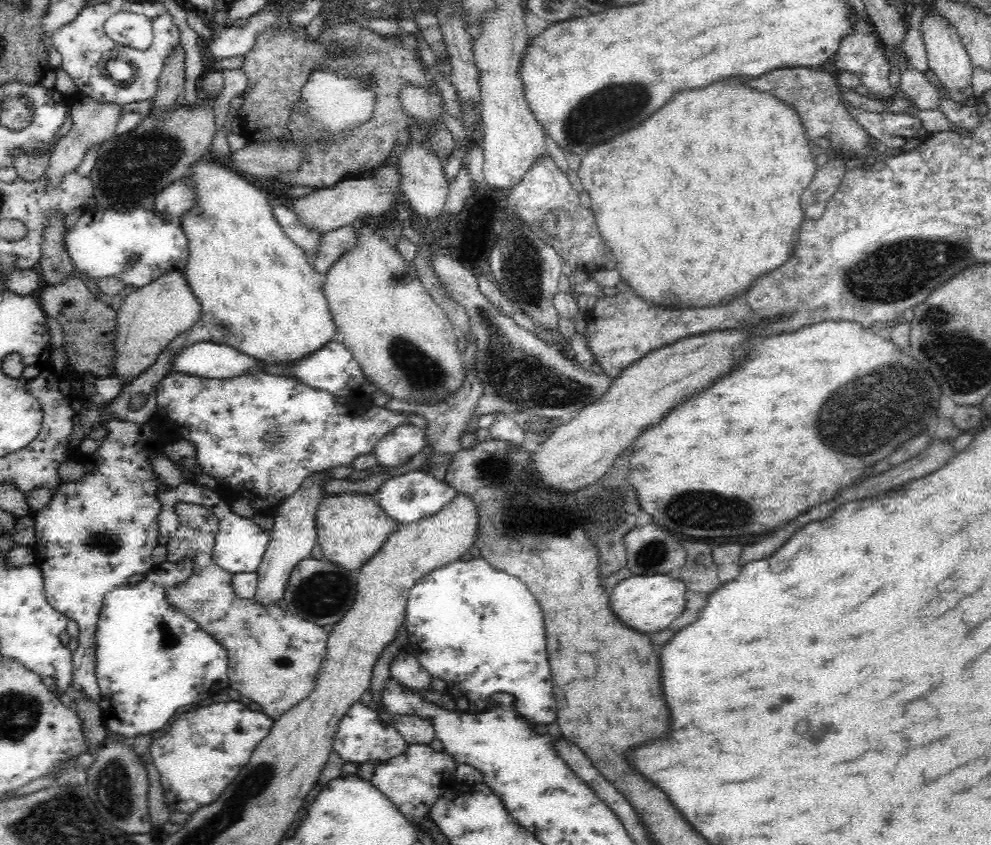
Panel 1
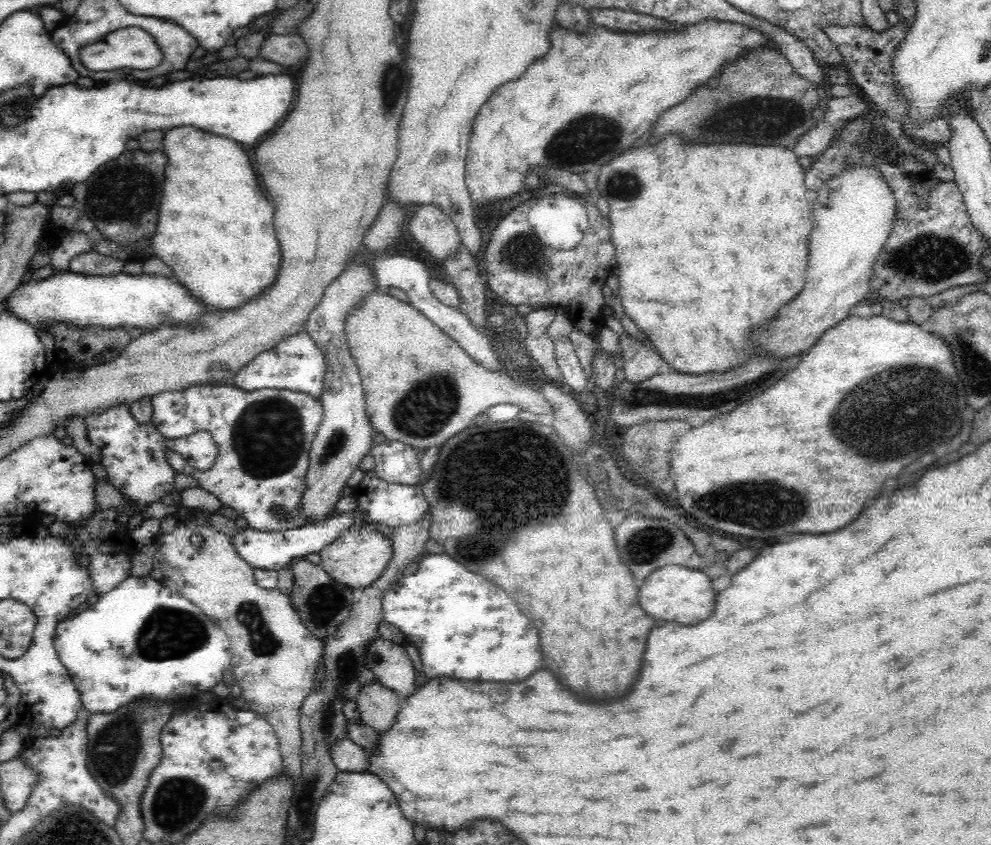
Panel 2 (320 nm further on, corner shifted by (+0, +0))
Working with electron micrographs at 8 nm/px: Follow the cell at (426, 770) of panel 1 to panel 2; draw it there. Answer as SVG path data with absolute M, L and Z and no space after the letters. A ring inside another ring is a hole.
M338 738L338 742L332 744L330 748L330 757L340 773L362 773L368 766L366 759L366 750L360 745L356 745L351 739Z

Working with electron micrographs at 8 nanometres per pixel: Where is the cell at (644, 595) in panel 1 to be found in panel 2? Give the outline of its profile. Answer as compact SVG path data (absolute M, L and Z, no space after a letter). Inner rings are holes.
M666 565L652 571L645 578L640 587L638 600L644 612L648 612L654 618L664 618L668 621L676 621L678 624L696 624L708 618L716 608L717 591L712 586L712 580L700 569L684 565Z

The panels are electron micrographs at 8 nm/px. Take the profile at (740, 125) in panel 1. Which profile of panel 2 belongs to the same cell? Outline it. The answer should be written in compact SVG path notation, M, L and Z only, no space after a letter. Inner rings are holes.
M678 136L664 137L662 142L656 144L646 144L640 148L632 149L631 151L623 151L614 159L609 160L605 165L595 170L597 174L597 189L601 197L608 201L610 208L609 221L611 222L611 241L615 248L615 258L617 261L617 275L619 278L619 287L617 294L620 298L620 306L622 305L624 315L628 316L634 324L639 328L640 332L648 335L648 341L658 351L662 361L666 362L669 368L674 371L679 371L682 374L701 375L702 373L725 373L736 367L747 365L747 362L752 360L753 346L752 342L748 342L746 336L740 336L744 332L748 332L752 326L768 322L771 318L777 317L777 311L784 305L787 305L793 298L800 294L800 291L805 285L805 274L808 264L808 238L812 231L812 212L810 204L806 199L805 171L806 169L798 163L798 157L794 154L793 149L783 146L752 146L748 144L712 144L712 146L704 146L704 144L682 144Z

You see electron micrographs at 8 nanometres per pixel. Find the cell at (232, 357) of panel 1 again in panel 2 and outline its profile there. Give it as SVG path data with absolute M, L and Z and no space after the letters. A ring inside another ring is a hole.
M305 330L289 335L269 351L261 351L246 366L237 371L234 387L243 391L260 389L291 390L312 395L320 399L323 393L323 378L327 369L324 353L315 345L311 335Z

